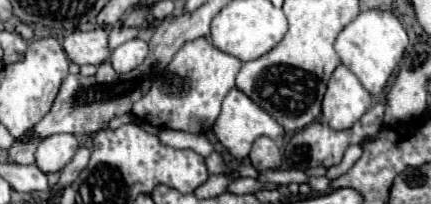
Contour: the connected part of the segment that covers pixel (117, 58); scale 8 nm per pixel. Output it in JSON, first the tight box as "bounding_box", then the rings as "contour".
{"bounding_box":[109,39,147,73],"contour":[[[131,39],[113,51],[109,61],[115,67],[115,71],[127,73],[137,69],[145,57],[147,57],[147,43],[141,39]]]}

